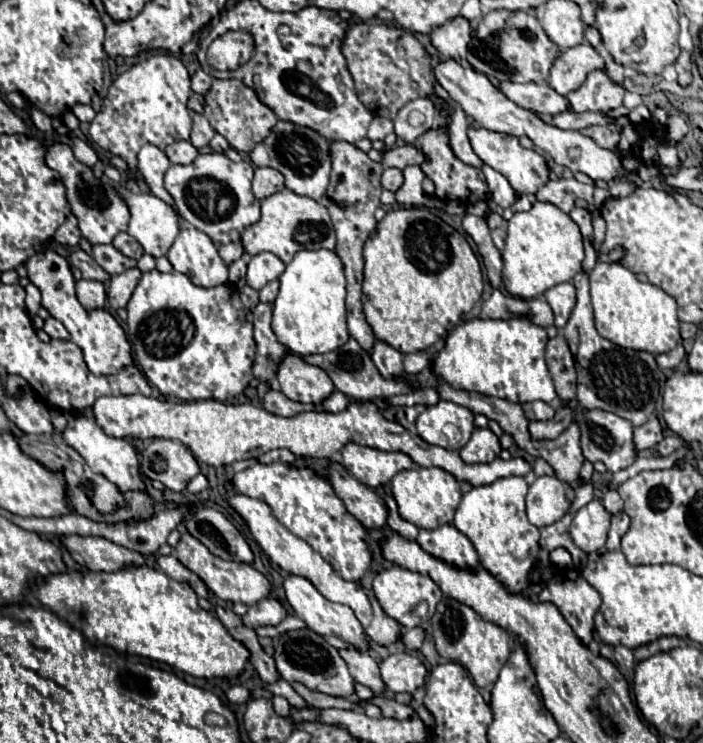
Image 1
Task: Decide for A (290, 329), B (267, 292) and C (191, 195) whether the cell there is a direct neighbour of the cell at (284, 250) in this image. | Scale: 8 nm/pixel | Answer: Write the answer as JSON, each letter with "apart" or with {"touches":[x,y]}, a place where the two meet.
{"A":{"touches":[309,249]},"B":"apart","C":{"touches":[252,223]}}

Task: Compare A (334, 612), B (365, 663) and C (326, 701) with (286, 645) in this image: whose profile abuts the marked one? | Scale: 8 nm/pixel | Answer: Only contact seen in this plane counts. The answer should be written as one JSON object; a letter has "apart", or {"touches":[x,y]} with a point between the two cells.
{"A":{"touches":[315,631]},"B":{"touches":[347,666]},"C":{"touches":[318,691]}}

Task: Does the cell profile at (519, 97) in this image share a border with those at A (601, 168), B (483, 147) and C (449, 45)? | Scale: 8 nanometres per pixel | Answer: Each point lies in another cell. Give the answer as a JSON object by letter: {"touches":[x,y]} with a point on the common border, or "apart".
{"A":{"touches":[513,101]},"B":"apart","C":"apart"}

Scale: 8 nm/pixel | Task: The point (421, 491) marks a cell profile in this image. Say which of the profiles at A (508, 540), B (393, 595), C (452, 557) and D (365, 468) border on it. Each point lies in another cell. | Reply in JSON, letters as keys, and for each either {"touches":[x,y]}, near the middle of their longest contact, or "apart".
{"A":{"touches":[457,507]},"B":"apart","C":{"touches":[435,527]},"D":{"touches":[399,471]}}

